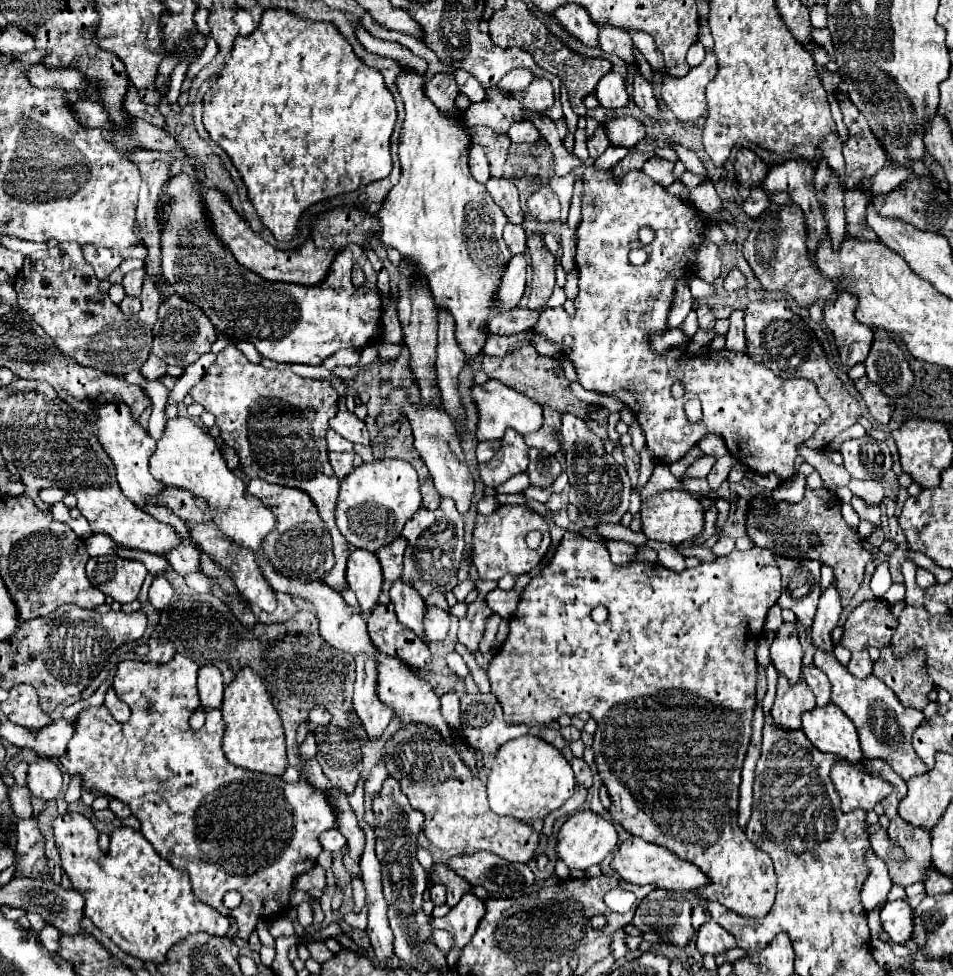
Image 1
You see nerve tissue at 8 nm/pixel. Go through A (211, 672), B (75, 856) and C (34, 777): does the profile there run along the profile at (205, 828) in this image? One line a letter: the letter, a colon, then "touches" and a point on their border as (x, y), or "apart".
A: touches (197, 688)
B: touches (188, 875)
C: touches (59, 766)

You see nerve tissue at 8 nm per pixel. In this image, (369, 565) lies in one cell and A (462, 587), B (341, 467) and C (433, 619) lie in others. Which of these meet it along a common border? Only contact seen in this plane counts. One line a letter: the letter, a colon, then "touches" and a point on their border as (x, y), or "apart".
A: apart
B: apart
C: apart

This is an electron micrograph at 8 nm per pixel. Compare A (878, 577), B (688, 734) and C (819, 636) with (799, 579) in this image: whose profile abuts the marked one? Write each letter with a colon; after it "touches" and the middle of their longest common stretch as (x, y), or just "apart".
A: apart
B: touches (780, 579)
C: touches (816, 609)

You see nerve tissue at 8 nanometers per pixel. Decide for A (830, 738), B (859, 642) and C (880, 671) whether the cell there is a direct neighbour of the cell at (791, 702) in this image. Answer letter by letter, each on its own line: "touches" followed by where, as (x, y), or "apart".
A: touches (802, 714)
B: apart
C: apart

